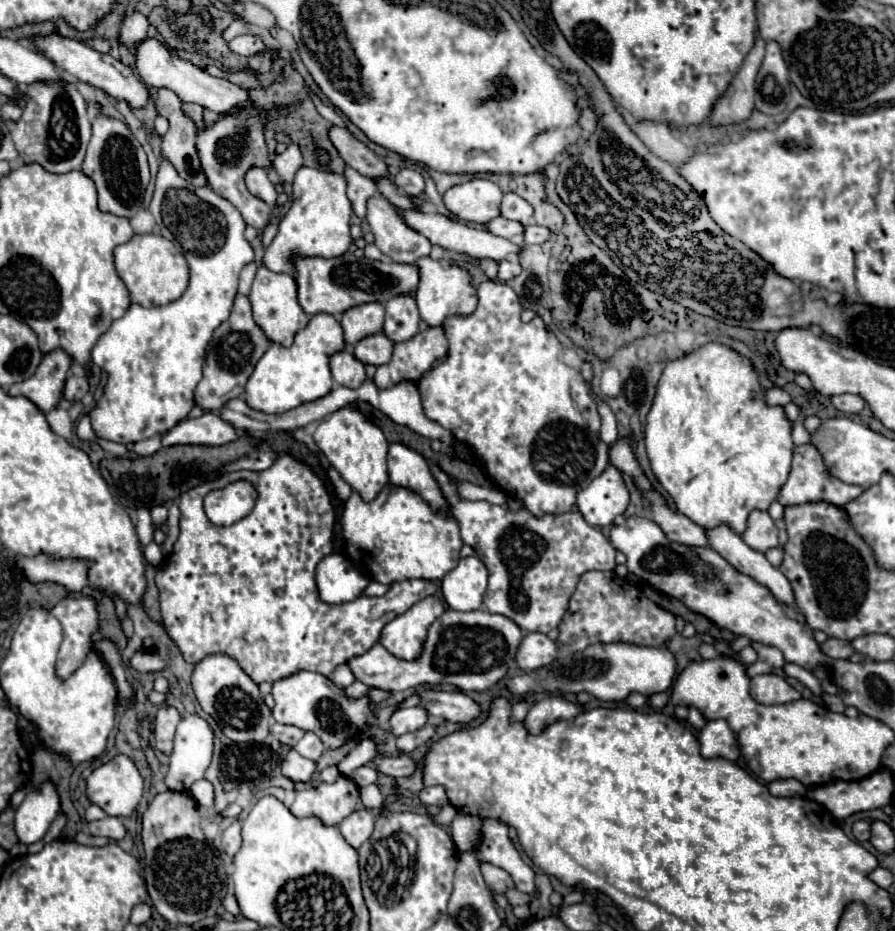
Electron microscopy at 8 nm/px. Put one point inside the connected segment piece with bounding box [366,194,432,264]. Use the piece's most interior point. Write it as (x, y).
(391, 235)

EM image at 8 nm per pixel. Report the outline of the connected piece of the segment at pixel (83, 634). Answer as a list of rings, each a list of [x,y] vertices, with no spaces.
[[[66,598],[52,608],[52,614],[58,614],[58,620],[64,628],[64,640],[58,652],[58,674],[70,676],[86,658],[90,650],[90,634],[94,632],[94,624],[86,614],[96,614],[98,628],[98,612],[94,600],[90,598]]]

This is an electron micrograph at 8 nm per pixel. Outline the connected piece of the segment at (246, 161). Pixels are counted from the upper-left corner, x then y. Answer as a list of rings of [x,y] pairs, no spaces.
[[[256,106],[252,110],[238,108],[236,112],[222,114],[214,124],[206,124],[198,128],[196,150],[200,152],[200,164],[204,168],[204,174],[208,176],[208,186],[218,196],[226,198],[234,208],[238,208],[246,224],[254,226],[256,230],[262,230],[270,218],[272,206],[252,196],[244,184],[244,172],[248,172],[248,168],[264,168],[266,172],[274,170],[264,138],[262,110]]]

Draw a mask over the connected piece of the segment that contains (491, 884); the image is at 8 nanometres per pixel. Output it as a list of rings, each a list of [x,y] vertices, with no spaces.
[[[482,864],[482,874],[484,874],[484,880],[486,880],[488,888],[496,894],[506,894],[510,888],[514,888],[512,876],[506,870],[498,868],[498,866]]]

